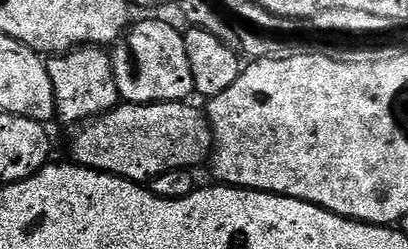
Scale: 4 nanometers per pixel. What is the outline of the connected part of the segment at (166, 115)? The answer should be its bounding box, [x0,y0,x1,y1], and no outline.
[70,102,214,184]

